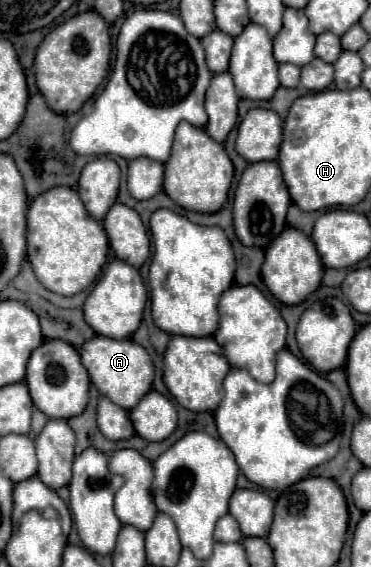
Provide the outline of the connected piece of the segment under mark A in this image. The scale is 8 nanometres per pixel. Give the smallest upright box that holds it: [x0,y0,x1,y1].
[79,336,155,410]

